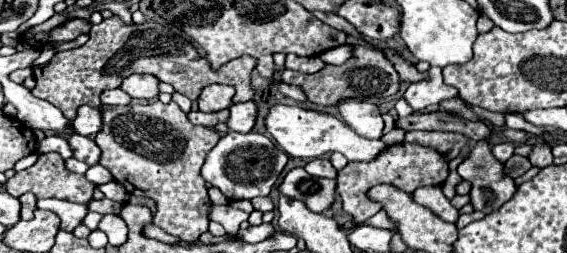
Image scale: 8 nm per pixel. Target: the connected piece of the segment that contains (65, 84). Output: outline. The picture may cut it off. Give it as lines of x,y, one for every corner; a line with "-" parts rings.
118,17
104,19
100,25
92,25
90,39
80,49
58,51
50,63
34,67
36,87
32,89
34,97
50,101
58,107
70,121
76,117
80,105
100,107
100,93
106,89
120,87
120,81
132,73
150,73
164,83
170,83
178,93
188,99
196,99
202,87
212,83
224,83
236,89
232,101
248,101
252,89
248,87
250,73
256,69
254,57
238,57
226,63
220,69
212,69
210,63
200,57
192,45
166,23
146,21
142,25
124,25

